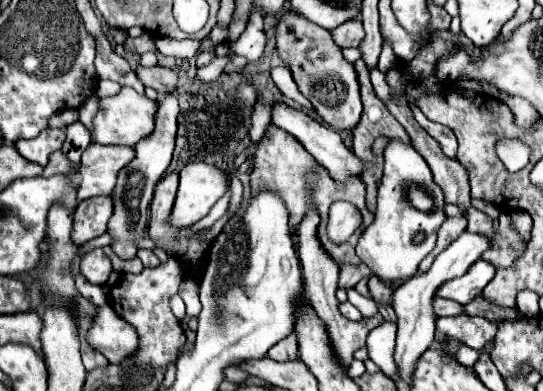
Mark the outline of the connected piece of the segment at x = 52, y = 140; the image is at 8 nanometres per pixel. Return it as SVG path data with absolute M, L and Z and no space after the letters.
M44 128L36 138L32 140L18 140L16 142L16 150L30 162L36 162L40 166L44 166L44 162L48 162L50 152L60 150L64 142L64 130L52 130L52 128Z

